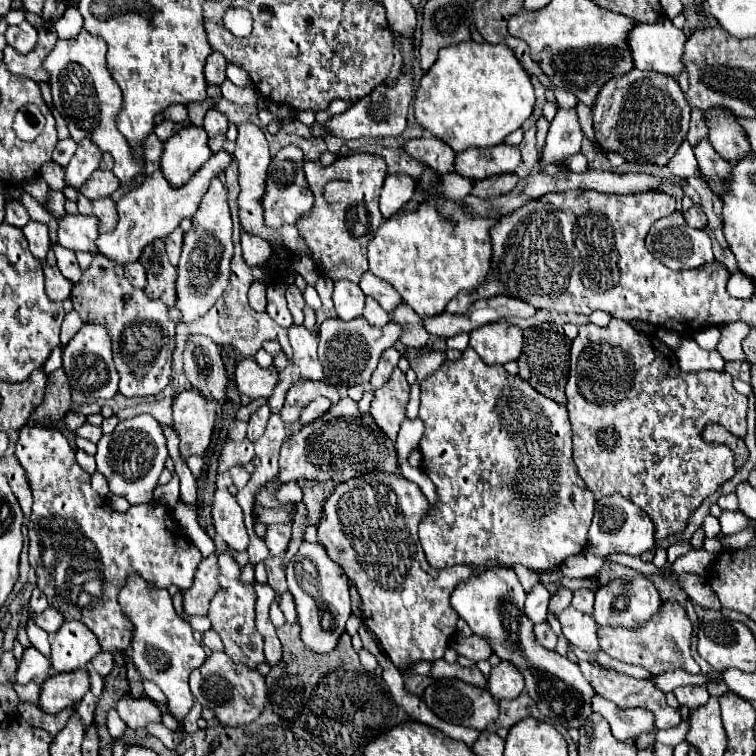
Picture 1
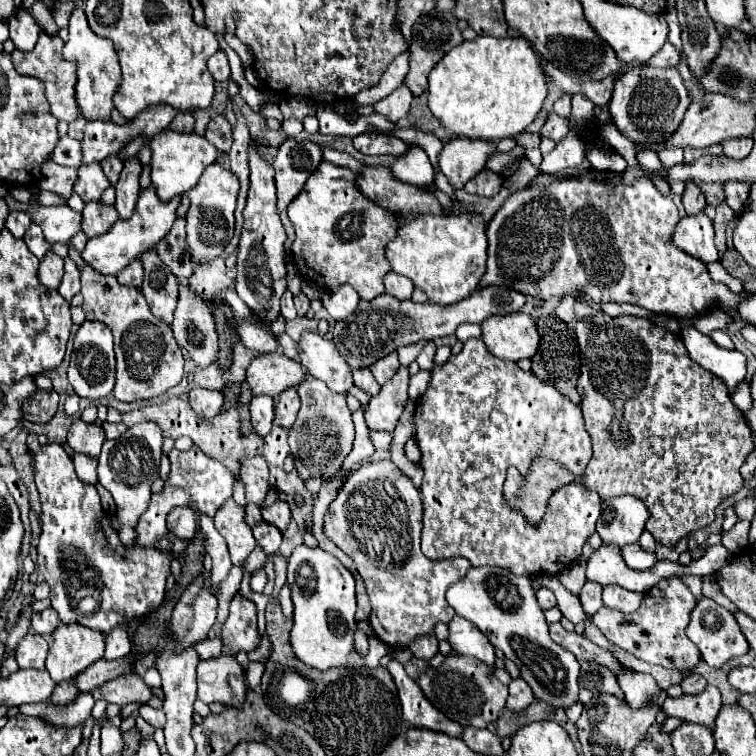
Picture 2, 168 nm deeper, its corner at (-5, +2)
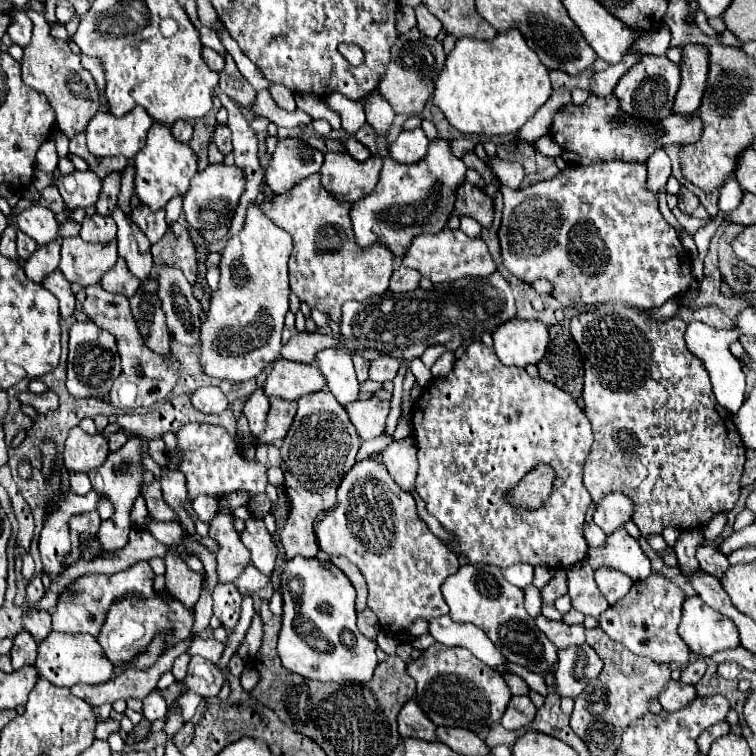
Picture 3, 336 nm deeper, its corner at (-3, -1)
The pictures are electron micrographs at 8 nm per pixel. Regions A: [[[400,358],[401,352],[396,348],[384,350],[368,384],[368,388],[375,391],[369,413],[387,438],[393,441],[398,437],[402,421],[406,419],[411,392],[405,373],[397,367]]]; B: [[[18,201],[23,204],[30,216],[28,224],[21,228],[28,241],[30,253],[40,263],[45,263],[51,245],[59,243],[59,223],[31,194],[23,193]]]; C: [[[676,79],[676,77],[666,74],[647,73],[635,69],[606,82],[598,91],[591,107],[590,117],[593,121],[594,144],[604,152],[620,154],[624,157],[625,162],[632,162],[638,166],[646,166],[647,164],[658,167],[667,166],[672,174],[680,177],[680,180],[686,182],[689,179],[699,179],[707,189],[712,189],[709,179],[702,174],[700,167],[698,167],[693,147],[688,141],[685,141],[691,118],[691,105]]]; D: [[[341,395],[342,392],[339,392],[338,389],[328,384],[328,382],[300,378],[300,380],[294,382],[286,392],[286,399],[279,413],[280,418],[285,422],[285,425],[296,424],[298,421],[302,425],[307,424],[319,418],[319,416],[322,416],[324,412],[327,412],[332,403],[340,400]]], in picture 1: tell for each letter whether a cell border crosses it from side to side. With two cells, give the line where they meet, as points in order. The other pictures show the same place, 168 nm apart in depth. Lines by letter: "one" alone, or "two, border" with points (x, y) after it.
A: two, border (397, 367), (387, 379), (375, 391)
B: two, border (30, 220), (41, 221), (47, 227), (51, 244)
C: two, border (685, 141), (677, 148), (668, 165)
D: two, border (333, 402), (325, 396), (316, 397), (301, 411), (299, 420)

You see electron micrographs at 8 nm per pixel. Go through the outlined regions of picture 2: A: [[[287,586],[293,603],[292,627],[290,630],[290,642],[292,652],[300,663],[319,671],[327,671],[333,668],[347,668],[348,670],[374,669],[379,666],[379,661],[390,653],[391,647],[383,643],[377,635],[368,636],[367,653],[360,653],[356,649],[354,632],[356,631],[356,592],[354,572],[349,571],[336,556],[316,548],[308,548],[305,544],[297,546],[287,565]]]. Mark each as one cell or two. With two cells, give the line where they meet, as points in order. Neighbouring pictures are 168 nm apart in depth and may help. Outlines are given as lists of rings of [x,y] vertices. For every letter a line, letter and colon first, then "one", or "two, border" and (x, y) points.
A: one

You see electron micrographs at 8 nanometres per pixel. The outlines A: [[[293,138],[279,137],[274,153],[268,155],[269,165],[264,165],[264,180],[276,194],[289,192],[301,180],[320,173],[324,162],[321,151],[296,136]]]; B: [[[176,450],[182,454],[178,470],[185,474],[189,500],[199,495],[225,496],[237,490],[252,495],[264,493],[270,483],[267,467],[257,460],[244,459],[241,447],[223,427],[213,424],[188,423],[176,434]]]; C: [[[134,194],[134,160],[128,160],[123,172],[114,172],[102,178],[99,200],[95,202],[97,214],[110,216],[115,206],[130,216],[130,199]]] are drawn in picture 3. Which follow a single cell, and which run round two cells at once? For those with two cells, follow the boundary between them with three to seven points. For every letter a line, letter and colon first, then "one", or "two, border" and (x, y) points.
A: one
B: one
C: two, border (120, 172), (119, 192), (117, 195), (118, 205)

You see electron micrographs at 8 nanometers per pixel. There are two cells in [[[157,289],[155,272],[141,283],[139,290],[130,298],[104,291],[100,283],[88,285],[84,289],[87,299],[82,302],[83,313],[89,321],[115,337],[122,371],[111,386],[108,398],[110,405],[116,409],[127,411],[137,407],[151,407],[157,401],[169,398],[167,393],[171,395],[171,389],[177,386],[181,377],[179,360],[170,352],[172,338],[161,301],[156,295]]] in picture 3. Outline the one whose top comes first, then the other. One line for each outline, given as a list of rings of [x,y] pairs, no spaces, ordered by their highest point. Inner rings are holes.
[[[152,275],[141,283],[139,290],[130,297],[131,312],[134,322],[137,322],[138,332],[142,334],[143,342],[154,354],[164,357],[170,354],[172,338],[167,328],[166,316],[162,311],[161,301],[156,295],[158,279]]]
[[[88,285],[85,287],[86,298],[82,302],[82,311],[89,321],[96,323],[105,331],[109,331],[115,337],[116,347],[121,360],[121,374],[111,386],[108,398],[110,405],[116,409],[137,409],[137,407],[151,407],[161,399],[169,398],[171,389],[177,386],[181,377],[179,360],[173,353],[164,357],[154,354],[149,346],[143,342],[142,334],[138,332],[137,322],[131,312],[130,298],[126,295],[111,294],[104,291],[102,285]]]

